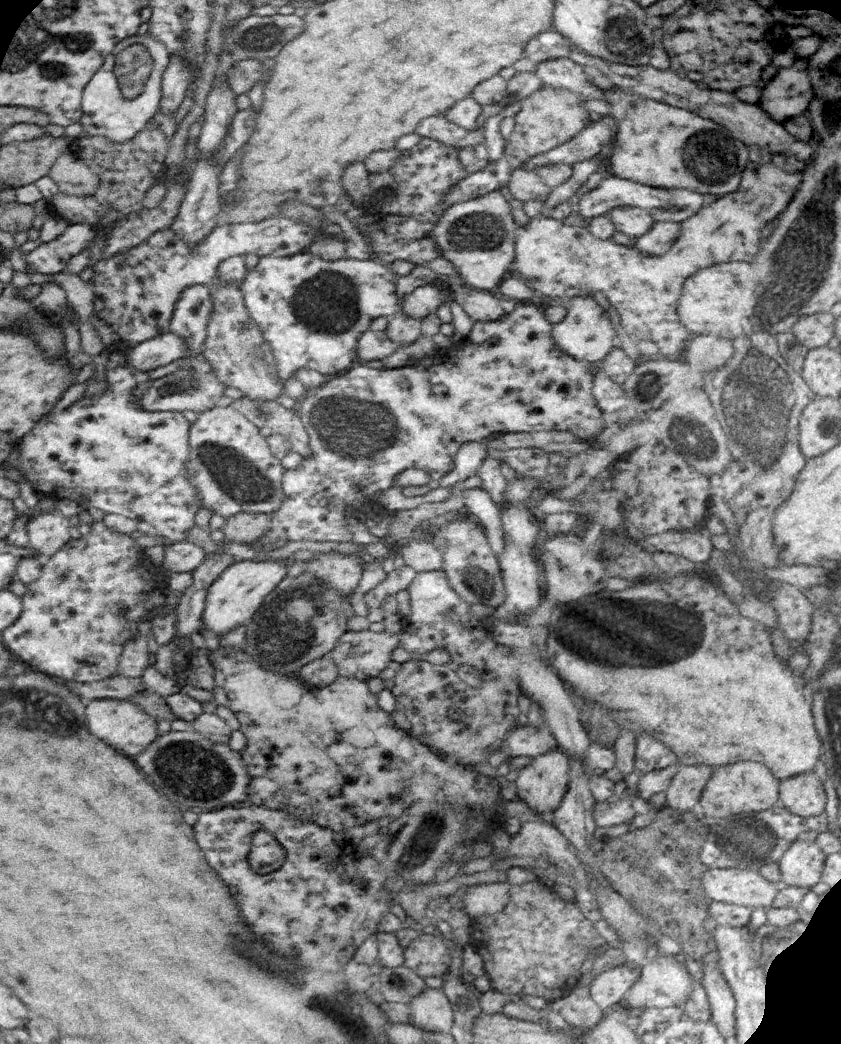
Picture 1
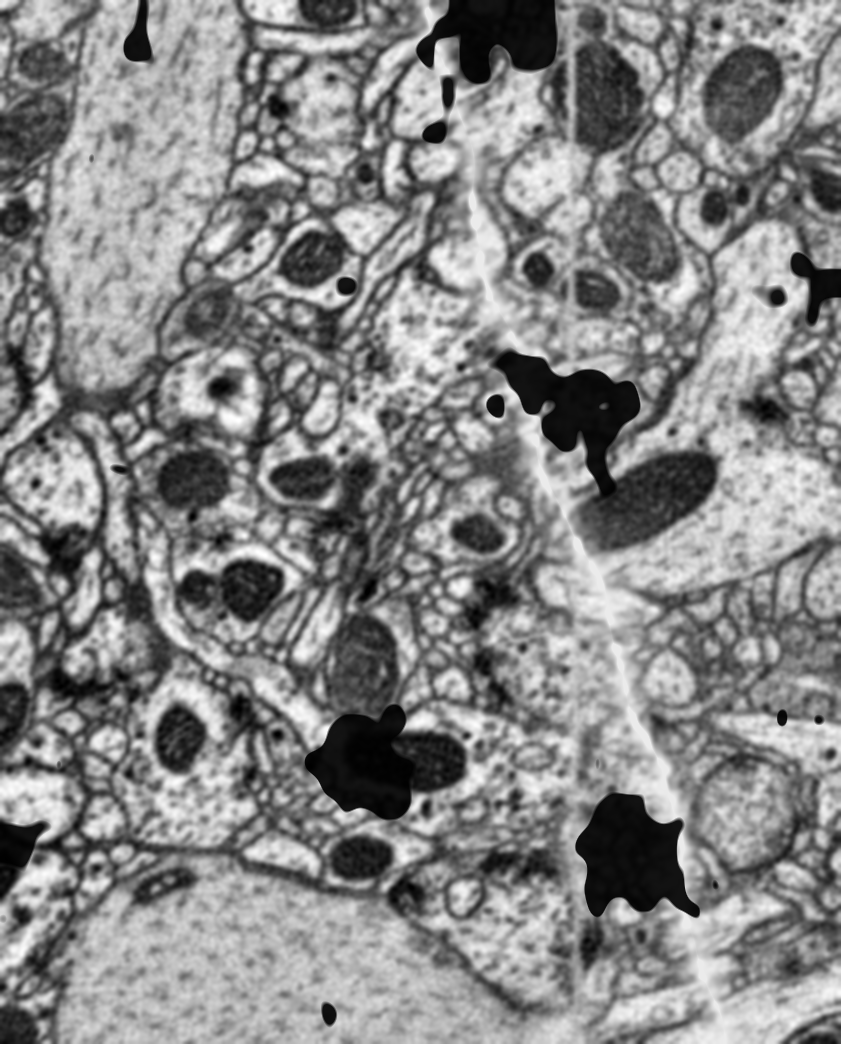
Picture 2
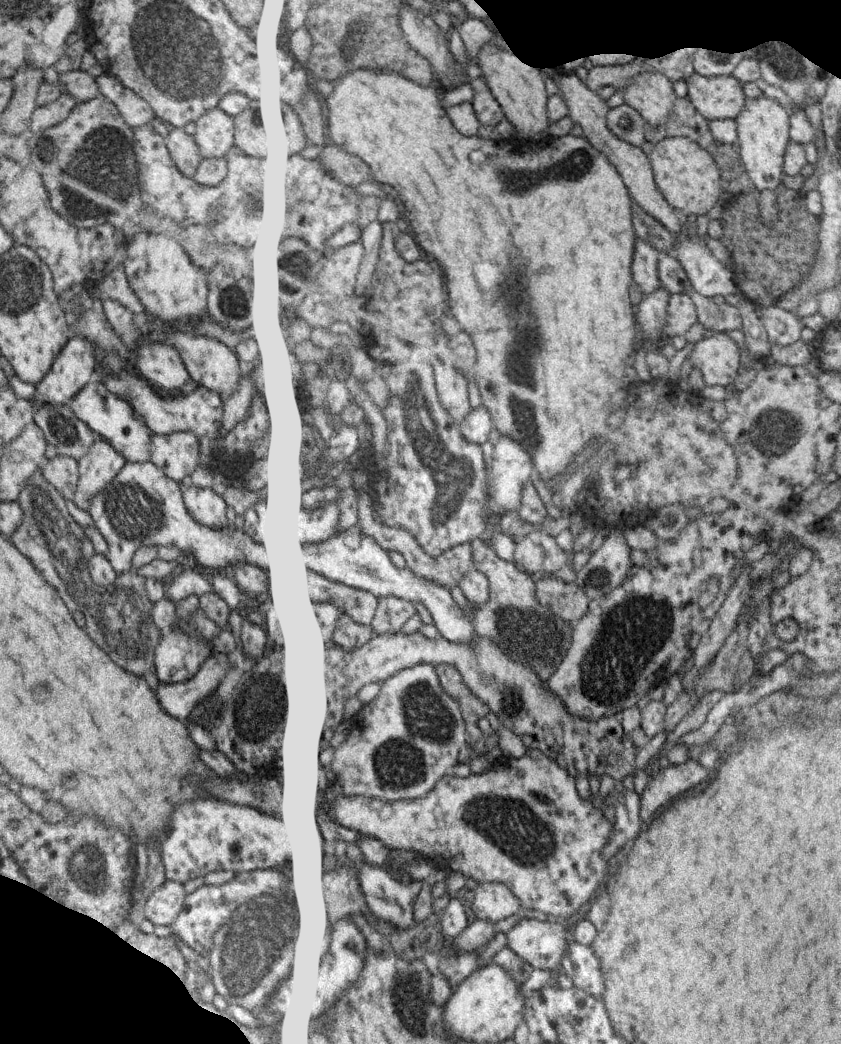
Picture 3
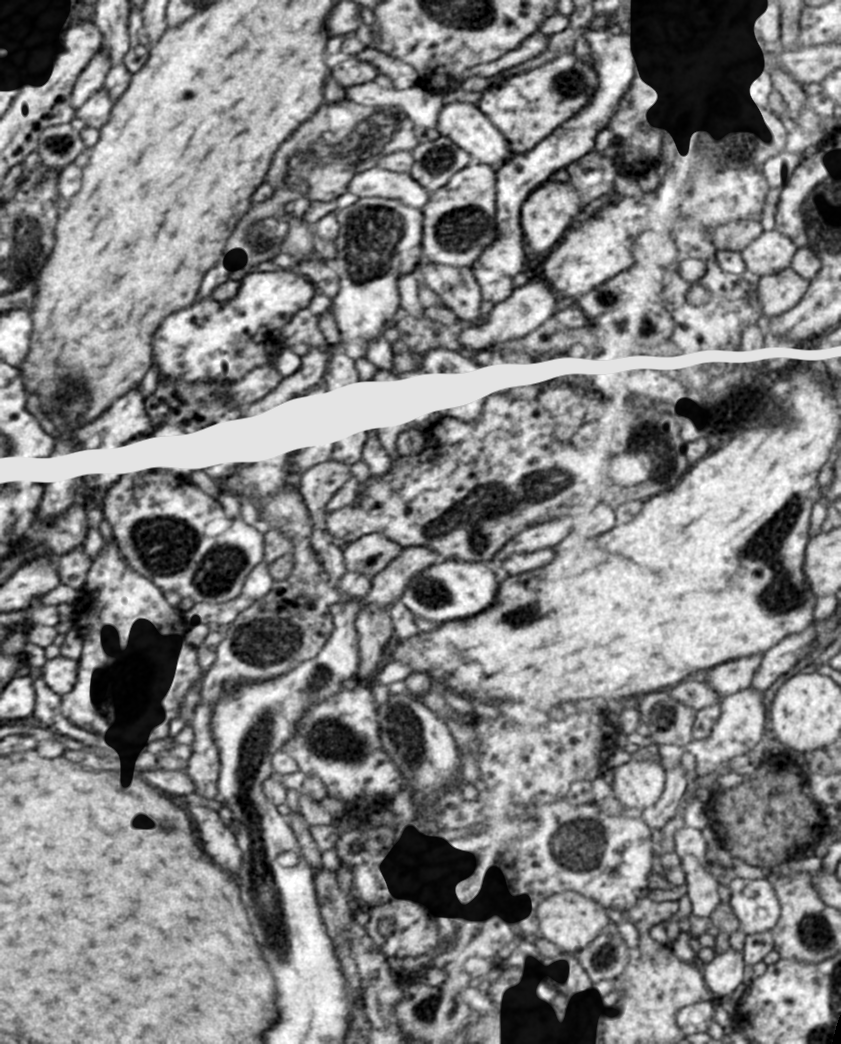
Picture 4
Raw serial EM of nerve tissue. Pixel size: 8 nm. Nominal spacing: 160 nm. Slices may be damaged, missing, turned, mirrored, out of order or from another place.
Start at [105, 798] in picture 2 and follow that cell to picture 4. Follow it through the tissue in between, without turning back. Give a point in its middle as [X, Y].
[15, 702]

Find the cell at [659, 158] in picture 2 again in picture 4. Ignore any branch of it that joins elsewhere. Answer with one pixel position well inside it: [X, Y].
[735, 236]

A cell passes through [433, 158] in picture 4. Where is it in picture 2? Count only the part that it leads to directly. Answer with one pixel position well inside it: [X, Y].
[363, 174]

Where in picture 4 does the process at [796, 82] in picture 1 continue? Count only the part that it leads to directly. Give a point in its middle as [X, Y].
[610, 56]

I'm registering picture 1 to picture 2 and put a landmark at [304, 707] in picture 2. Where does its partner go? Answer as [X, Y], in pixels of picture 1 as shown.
[226, 612]

